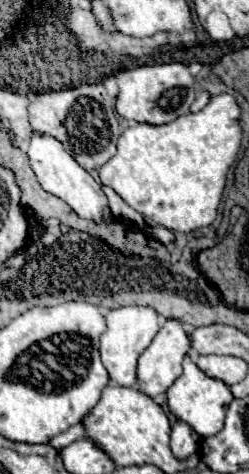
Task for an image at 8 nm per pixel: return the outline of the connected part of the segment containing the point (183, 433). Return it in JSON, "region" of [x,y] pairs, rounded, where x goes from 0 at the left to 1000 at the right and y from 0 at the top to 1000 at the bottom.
{"region":[[[711,886],[687,899],[687,949],[719,966],[751,966],[799,945],[807,920],[735,886]]]}

